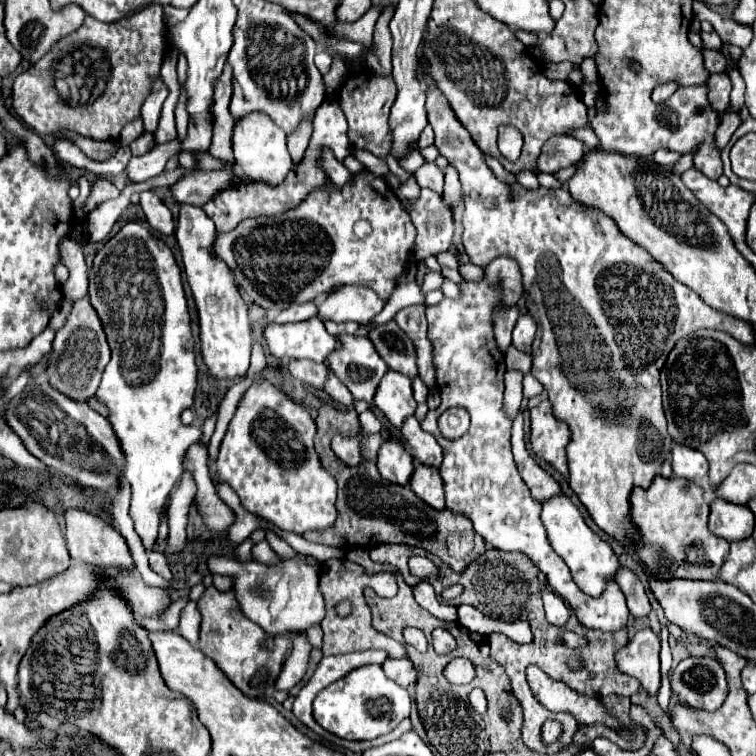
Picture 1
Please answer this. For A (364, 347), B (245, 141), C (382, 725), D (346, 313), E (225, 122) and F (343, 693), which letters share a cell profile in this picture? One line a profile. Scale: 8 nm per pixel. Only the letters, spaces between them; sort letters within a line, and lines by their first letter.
A
B
C F
D
E

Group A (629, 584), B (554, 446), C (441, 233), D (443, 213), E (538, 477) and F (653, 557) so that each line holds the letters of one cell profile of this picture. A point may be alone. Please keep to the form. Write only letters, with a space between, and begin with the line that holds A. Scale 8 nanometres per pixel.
A
B
C D
E
F

